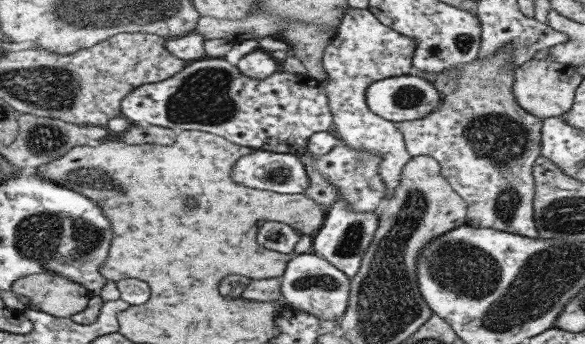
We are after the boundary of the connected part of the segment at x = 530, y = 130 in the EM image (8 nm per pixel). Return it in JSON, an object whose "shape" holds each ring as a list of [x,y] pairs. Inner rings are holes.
{"shape":[[[512,46],[498,48],[498,52],[487,56],[486,58],[477,58],[475,61],[465,65],[463,71],[445,71],[445,73],[431,74],[423,73],[425,79],[433,86],[443,92],[442,104],[432,113],[417,120],[405,121],[399,124],[398,130],[402,133],[405,140],[406,149],[412,157],[427,155],[433,157],[440,164],[441,174],[447,179],[451,188],[459,194],[460,198],[467,203],[467,215],[465,224],[474,227],[487,227],[507,231],[508,233],[517,233],[519,236],[527,238],[539,238],[537,227],[534,219],[534,176],[532,175],[532,166],[534,162],[542,155],[541,136],[543,121],[531,113],[527,113],[523,108],[518,106],[513,95],[513,82],[515,82],[515,68],[511,67]]]}

